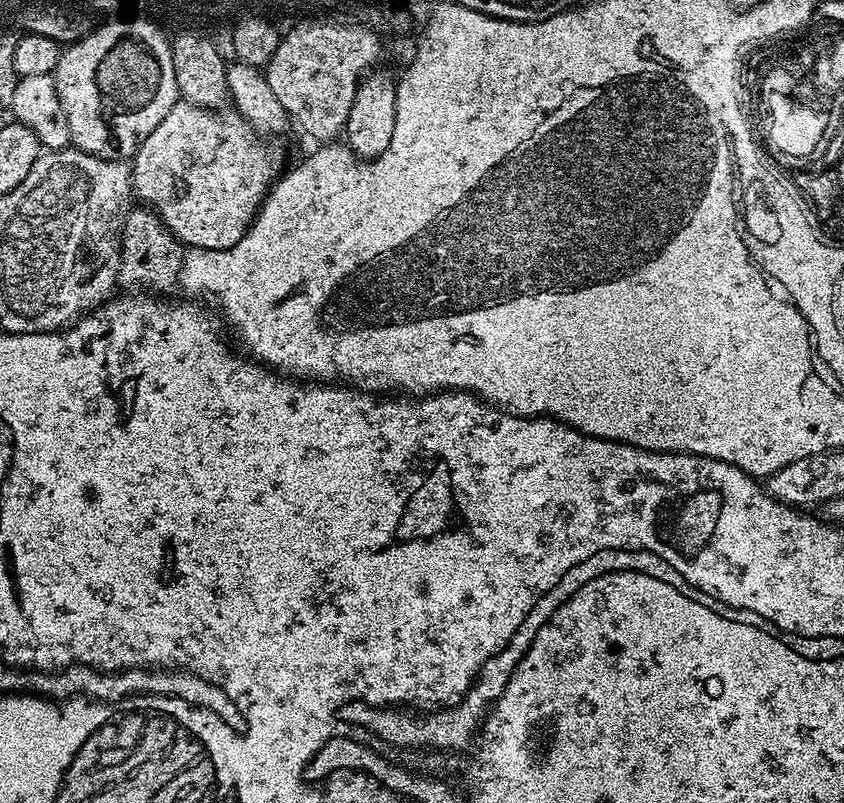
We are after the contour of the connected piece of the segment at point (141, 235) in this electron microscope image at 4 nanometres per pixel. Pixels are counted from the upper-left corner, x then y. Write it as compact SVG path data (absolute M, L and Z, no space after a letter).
M146 206L129 209L121 232L119 287L124 290L175 289L180 278L185 251L180 240L152 209Z

